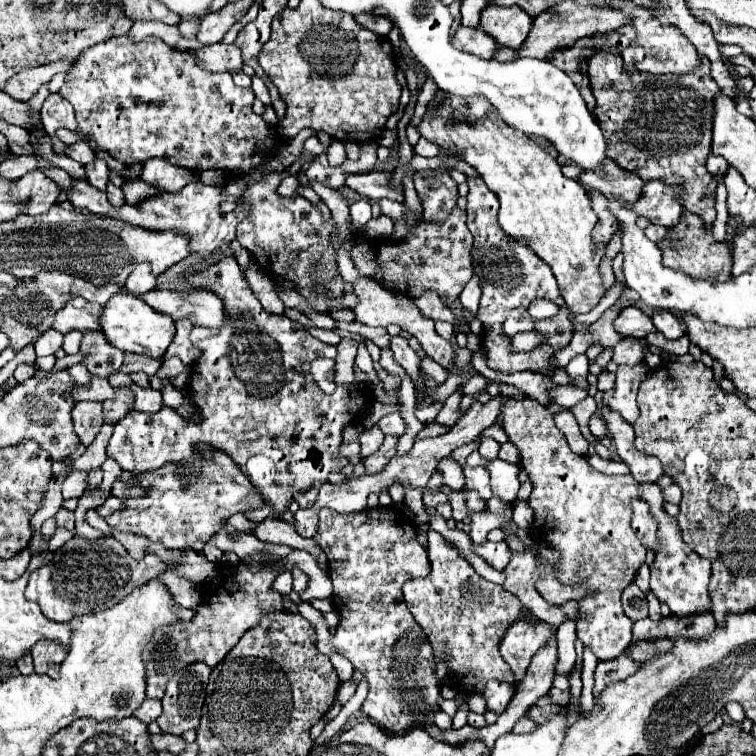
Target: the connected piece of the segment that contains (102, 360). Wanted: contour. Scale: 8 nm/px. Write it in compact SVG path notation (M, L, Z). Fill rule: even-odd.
M101 330L97 332L85 332L81 342L83 360L81 364L97 376L107 378L111 372L117 372L123 364L123 352L113 348L105 336L101 336Z

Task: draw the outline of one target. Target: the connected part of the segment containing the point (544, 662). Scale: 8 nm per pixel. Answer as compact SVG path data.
M553 640L553 644L545 644L545 648L541 648L541 652L537 652L537 656L533 656L533 660L531 660L531 664L529 664L529 668L527 668L527 674L525 674L525 678L517 684L515 694L513 694L513 698L511 698L507 710L505 710L503 714L499 714L499 720L497 720L495 724L485 726L483 730L475 730L475 728L465 726L465 728L461 728L461 730L441 732L441 729L435 724L424 726L422 729L433 738L437 740L441 739L443 742L447 742L447 744L463 744L463 742L469 740L469 738L479 738L479 740L485 742L487 754L489 754L491 748L493 748L493 744L495 744L495 740L497 740L501 734L511 732L513 726L515 726L515 722L517 722L519 718L523 718L523 716L529 712L529 708L537 704L537 700L539 700L541 696L547 696L547 694L549 694L549 688L551 688L551 682L553 682L553 676L555 676L555 664L557 664L557 642Z

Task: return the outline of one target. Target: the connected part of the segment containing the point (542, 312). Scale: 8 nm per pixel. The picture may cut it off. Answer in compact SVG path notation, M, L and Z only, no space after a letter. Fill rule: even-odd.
M537 299L530 305L528 313L534 318L546 319L557 316L560 313L560 308L553 301Z

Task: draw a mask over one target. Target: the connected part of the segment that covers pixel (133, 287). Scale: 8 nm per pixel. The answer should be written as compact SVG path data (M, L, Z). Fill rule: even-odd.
M137 264L135 270L129 274L127 282L125 282L125 288L131 292L131 294L147 294L155 288L155 276L151 274L151 268L149 264Z

